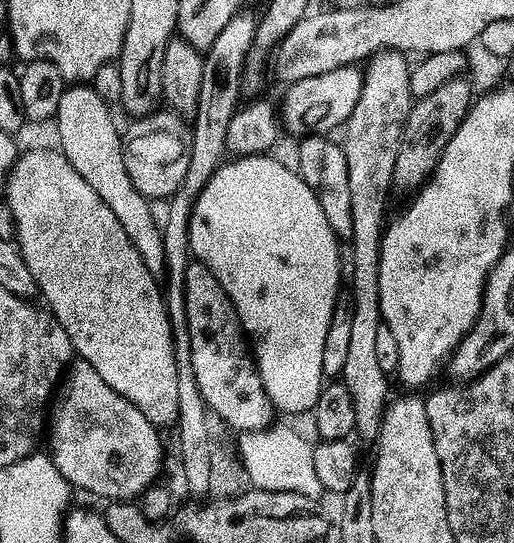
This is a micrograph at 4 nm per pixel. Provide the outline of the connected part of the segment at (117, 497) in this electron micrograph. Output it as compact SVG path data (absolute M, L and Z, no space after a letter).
M74 360L69 367L69 372L67 377L70 377L71 383L67 391L67 397L61 405L61 409L55 419L55 425L53 427L53 437L51 439L51 445L53 451L51 450L51 458L55 465L58 467L58 471L64 475L68 483L72 488L76 490L87 491L97 497L107 499L113 503L123 503L126 501L133 501L140 498L147 492L148 489L154 486L154 483L158 480L157 475L161 471L161 459L163 457L163 447L159 439L158 428L153 426L152 423L143 415L141 409L137 409L131 404L125 397L119 396L117 392L107 382L102 379L98 372L95 371L90 364L83 360Z

